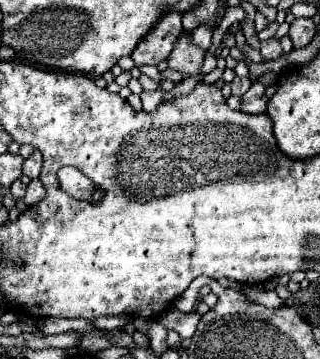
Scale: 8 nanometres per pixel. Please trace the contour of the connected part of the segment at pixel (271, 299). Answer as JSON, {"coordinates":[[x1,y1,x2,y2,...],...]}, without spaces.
{"coordinates":[[249,288,247,296,251,296,255,302,267,306,267,308,281,308,285,306,283,300,277,296,275,290,259,290,259,288]]}

